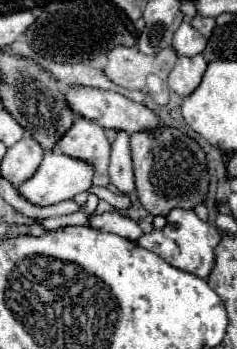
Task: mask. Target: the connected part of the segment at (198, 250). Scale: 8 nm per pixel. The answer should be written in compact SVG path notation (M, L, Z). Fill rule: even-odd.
M175 208L167 214L167 226L163 230L155 230L151 234L143 234L137 244L145 250L151 250L155 252L157 256L161 256L167 264L179 268L179 270L185 270L185 272L191 272L203 280L209 278L211 270L213 270L213 264L215 264L215 248L221 240L221 234L217 228L209 226L207 222L199 220L199 216L193 212L193 210L181 210L181 208ZM167 242L173 242L175 248L167 252Z

